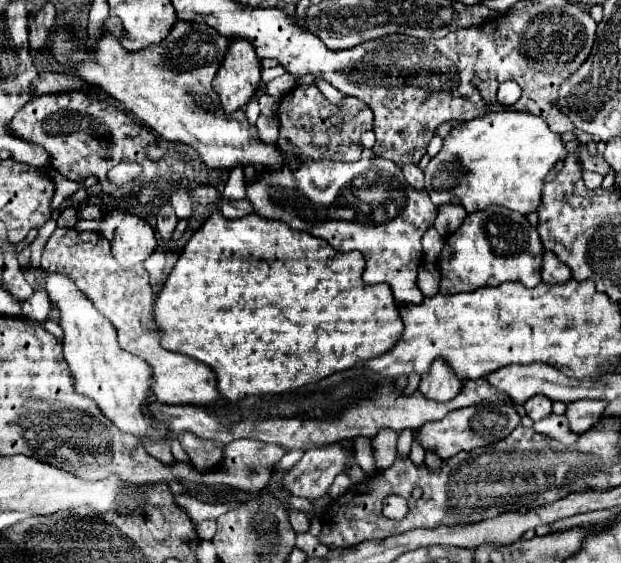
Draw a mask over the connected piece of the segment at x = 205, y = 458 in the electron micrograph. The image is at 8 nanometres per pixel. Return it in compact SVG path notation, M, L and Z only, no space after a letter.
M184 433L180 441L186 447L192 465L198 465L198 469L214 469L214 465L222 461L224 445L218 441L204 441L192 433Z

